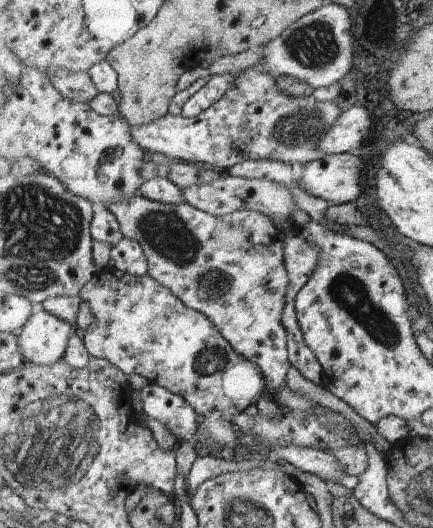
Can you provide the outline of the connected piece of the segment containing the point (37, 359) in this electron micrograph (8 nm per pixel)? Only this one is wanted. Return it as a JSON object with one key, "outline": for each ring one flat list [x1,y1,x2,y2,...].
{"outline":[[41,307,18,333,19,349,25,361,52,366,64,359,75,332,70,323]]}

